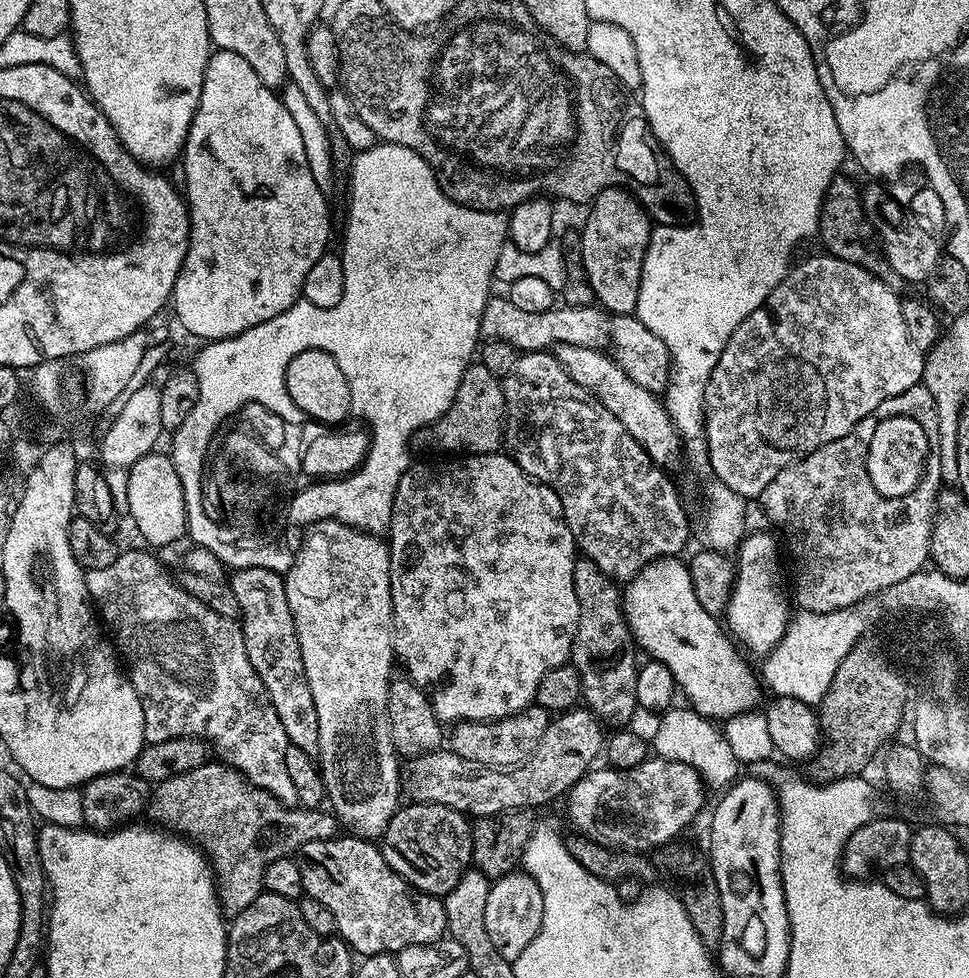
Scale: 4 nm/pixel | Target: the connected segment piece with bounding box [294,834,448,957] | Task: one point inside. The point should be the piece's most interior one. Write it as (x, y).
(375, 910)

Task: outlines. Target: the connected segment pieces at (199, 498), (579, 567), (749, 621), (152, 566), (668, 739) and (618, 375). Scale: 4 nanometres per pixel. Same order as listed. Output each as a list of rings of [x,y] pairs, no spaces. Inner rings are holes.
[[[377,142],[370,150],[362,150],[351,157],[352,185],[348,188],[348,222],[344,226],[344,252],[342,251],[346,286],[342,290],[342,302],[338,302],[338,306],[315,308],[309,300],[301,298],[295,304],[291,304],[282,314],[270,318],[270,322],[262,322],[242,334],[231,336],[225,340],[214,340],[205,343],[201,347],[204,349],[197,354],[194,362],[192,362],[192,369],[195,378],[198,380],[198,402],[194,405],[194,410],[190,410],[190,414],[182,422],[182,426],[178,426],[171,433],[172,442],[170,448],[168,448],[168,455],[177,470],[178,478],[181,480],[182,494],[185,495],[185,514],[188,520],[187,539],[192,539],[191,543],[195,547],[210,550],[229,569],[262,568],[274,570],[280,575],[285,575],[288,572],[290,566],[293,565],[295,555],[290,548],[289,550],[282,548],[284,546],[281,546],[282,541],[279,538],[268,536],[268,526],[283,526],[288,530],[290,525],[300,524],[299,526],[307,526],[319,520],[337,520],[343,524],[360,528],[363,532],[371,532],[373,534],[387,533],[392,521],[392,507],[394,506],[394,494],[398,490],[398,482],[402,478],[402,474],[407,472],[410,467],[408,452],[410,453],[412,436],[421,427],[426,424],[435,423],[440,416],[450,410],[456,391],[459,388],[459,383],[462,382],[463,375],[466,374],[469,365],[473,363],[474,357],[477,355],[478,345],[482,340],[480,319],[484,313],[484,308],[488,304],[488,297],[493,291],[492,284],[494,285],[498,250],[502,250],[508,234],[508,216],[503,211],[489,212],[456,204],[440,189],[439,182],[436,180],[433,172],[412,172],[413,153],[414,150],[408,149],[406,146]],[[319,347],[329,348],[329,350],[335,353],[336,360],[340,363],[340,369],[343,369],[343,373],[346,374],[346,382],[352,388],[352,394],[354,394],[354,402],[352,404],[361,414],[367,416],[368,421],[371,421],[371,425],[374,426],[374,442],[371,447],[371,459],[367,460],[366,466],[363,467],[363,471],[360,471],[359,475],[355,475],[353,479],[348,479],[347,483],[335,483],[325,487],[310,486],[300,492],[300,460],[304,460],[304,452],[298,450],[298,444],[300,444],[302,438],[306,438],[308,426],[314,424],[318,417],[312,414],[312,408],[302,405],[302,402],[299,401],[291,402],[291,404],[275,410],[269,407],[269,402],[276,400],[276,392],[280,392],[283,389],[283,370],[291,356],[298,354],[301,350],[318,349]],[[254,400],[256,400],[256,426],[246,416],[247,402],[253,402]],[[256,446],[264,452],[258,458],[258,464],[256,464]],[[222,452],[230,452],[228,462],[232,462],[232,468],[230,468],[232,472],[228,472],[224,476],[216,476],[214,468],[218,466],[218,460],[222,458]],[[260,490],[270,490],[274,494],[274,498],[280,502],[280,510],[286,510],[289,524],[258,524],[258,516],[264,514],[264,510],[256,508],[256,492],[260,492]],[[222,504],[232,504],[232,506],[236,506],[240,510],[256,510],[256,538],[250,536],[246,518],[244,518],[244,524],[242,524],[242,518],[228,516],[228,518],[232,518],[234,528],[219,527],[218,520],[216,520],[216,508],[222,506]]]
[[[580,558],[574,570],[574,594],[580,603],[580,617],[576,623],[576,633],[572,639],[572,655],[570,663],[576,667],[580,675],[580,695],[588,711],[596,715],[596,719],[605,725],[628,726],[632,715],[638,712],[636,702],[636,669],[638,667],[638,645],[632,638],[628,623],[624,617],[622,592],[617,581],[612,580],[593,560]]]
[[[749,531],[741,540],[734,556],[736,580],[732,584],[732,597],[726,613],[726,628],[733,641],[745,653],[753,652],[759,658],[776,647],[790,621],[790,596],[784,593],[784,568],[780,565],[782,544],[773,536],[768,532]]]
[[[121,551],[110,566],[86,572],[91,603],[103,623],[112,627],[116,635],[115,647],[126,664],[128,659],[130,679],[136,687],[136,693],[140,695],[144,711],[145,741],[153,744],[179,736],[196,736],[207,742],[211,751],[220,755],[217,757],[223,763],[238,769],[251,784],[274,794],[274,798],[286,805],[295,805],[294,786],[286,770],[286,750],[289,746],[286,730],[282,730],[282,722],[278,722],[278,714],[274,714],[274,706],[262,678],[258,678],[254,666],[250,666],[239,623],[210,610],[208,604],[190,595],[151,556],[151,551],[145,551]]]
[[[674,706],[661,715],[661,720],[652,737],[652,750],[659,759],[682,762],[699,773],[709,787],[724,788],[731,785],[739,775],[739,760],[725,739],[723,731],[707,717],[702,717],[691,707]]]
[[[557,344],[554,349],[556,360],[582,386],[588,391],[589,397],[595,403],[600,404],[626,430],[638,443],[644,447],[646,454],[654,463],[661,466],[668,466],[668,463],[682,452],[682,441],[680,432],[674,426],[668,412],[664,408],[663,399],[657,393],[646,390],[646,386],[638,386],[622,366],[607,351],[591,348],[590,346],[570,346],[569,344]]]

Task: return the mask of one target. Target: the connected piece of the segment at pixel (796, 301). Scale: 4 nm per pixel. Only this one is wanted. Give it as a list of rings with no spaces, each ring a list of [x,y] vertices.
[[[819,254],[812,256],[789,268],[786,278],[770,290],[770,298],[750,318],[746,318],[734,330],[734,334],[726,342],[722,354],[718,358],[718,366],[708,379],[708,385],[704,391],[704,439],[708,442],[708,468],[711,475],[725,484],[734,494],[745,498],[759,498],[766,490],[766,486],[778,474],[781,468],[790,466],[796,460],[801,460],[814,450],[850,434],[862,418],[866,418],[886,398],[894,398],[906,390],[917,387],[924,378],[925,353],[914,350],[914,343],[910,342],[907,334],[905,319],[902,318],[901,297],[896,297],[897,289],[893,285],[879,280],[874,274],[862,270],[862,266],[854,266],[854,262],[846,262],[837,256]]]

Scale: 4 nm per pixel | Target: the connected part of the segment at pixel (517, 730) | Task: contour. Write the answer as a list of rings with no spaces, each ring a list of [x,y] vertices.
[[[533,706],[502,720],[465,720],[453,727],[456,729],[452,732],[450,748],[467,764],[497,770],[514,768],[528,758],[538,746],[538,742],[542,742],[542,734],[546,734],[549,719],[550,713],[547,708]]]

